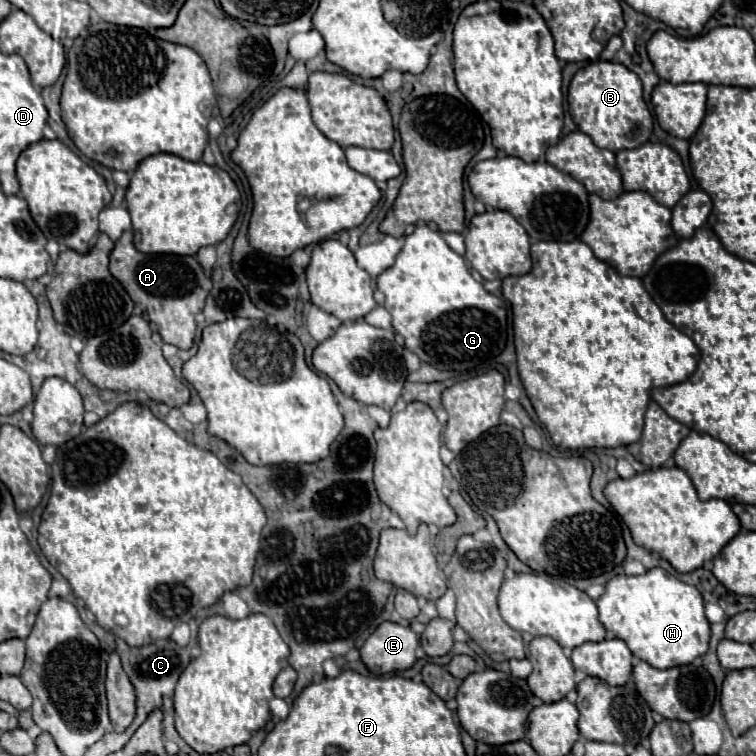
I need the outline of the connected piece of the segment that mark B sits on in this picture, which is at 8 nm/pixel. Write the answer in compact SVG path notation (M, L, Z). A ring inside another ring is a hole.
M593 61L581 67L569 85L569 113L575 125L587 133L593 143L601 149L613 153L621 149L633 149L645 143L653 131L653 117L643 101L641 79L621 63L611 61ZM635 129L635 137L631 137Z

